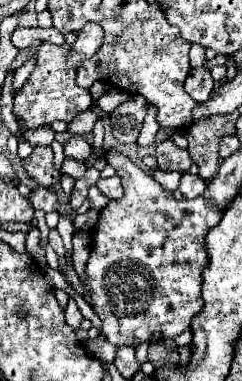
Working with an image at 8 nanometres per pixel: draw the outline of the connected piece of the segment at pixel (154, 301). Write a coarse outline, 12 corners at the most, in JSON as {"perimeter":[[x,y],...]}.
{"perimeter":[[125,154],[85,284],[111,344],[201,310],[211,200],[175,200]]}

